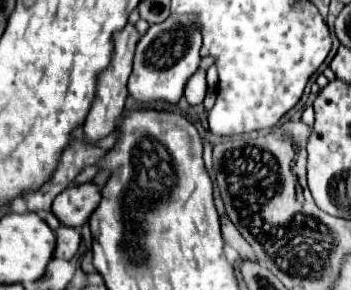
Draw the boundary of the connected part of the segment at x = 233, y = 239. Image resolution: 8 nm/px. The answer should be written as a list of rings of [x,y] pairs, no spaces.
[[[222,215],[222,217],[220,217],[220,225],[222,225],[222,237],[224,237],[224,241],[226,241],[230,247],[234,247],[234,249],[240,253],[240,257],[250,257],[250,245],[240,237],[238,229],[236,229],[234,223],[228,219],[228,215]]]

